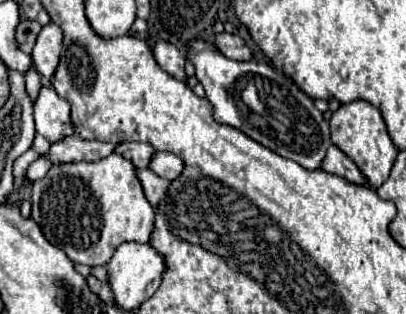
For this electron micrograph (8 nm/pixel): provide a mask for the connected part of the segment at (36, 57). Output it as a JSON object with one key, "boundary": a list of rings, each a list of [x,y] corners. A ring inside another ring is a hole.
{"boundary":[[[57,24],[43,26],[43,30],[37,36],[31,58],[33,58],[35,70],[45,80],[53,80],[53,74],[55,74],[55,68],[57,68],[59,56],[61,56],[61,46],[63,46],[61,28]]]}

